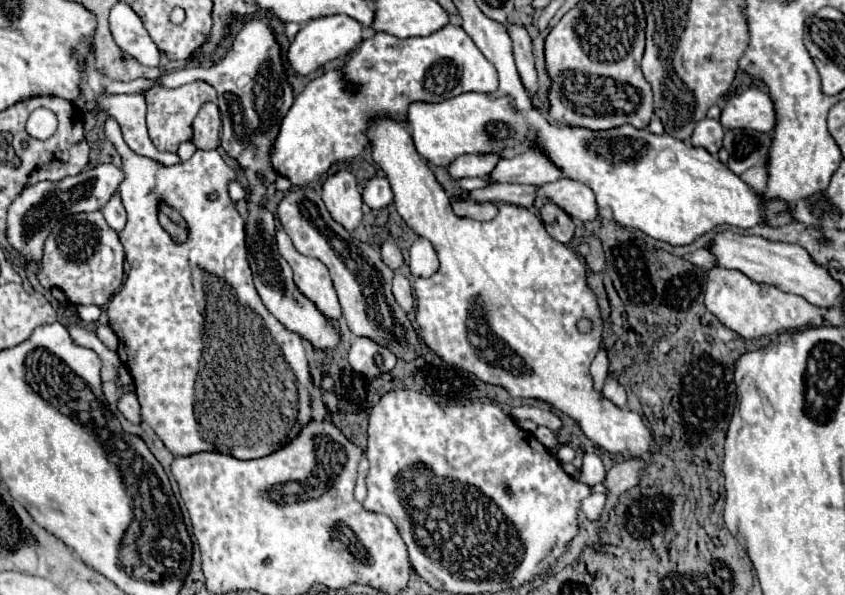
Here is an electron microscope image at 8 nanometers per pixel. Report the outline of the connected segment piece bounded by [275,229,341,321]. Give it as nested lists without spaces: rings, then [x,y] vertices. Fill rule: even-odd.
[[[283,229],[275,233],[275,241],[277,241],[279,253],[285,257],[285,261],[293,269],[293,279],[299,291],[307,299],[311,299],[327,319],[337,321],[341,317],[341,305],[333,289],[329,269],[319,259],[301,255],[293,247],[289,235]]]

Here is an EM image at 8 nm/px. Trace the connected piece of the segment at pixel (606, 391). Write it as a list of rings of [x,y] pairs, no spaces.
[[[607,377],[605,387],[603,387],[603,397],[607,397],[611,403],[615,403],[615,405],[621,407],[621,409],[627,405],[625,389],[615,381],[615,377]]]

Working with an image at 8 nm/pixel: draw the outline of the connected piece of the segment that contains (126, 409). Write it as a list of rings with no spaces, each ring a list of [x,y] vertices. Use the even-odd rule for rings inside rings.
[[[125,393],[125,395],[119,399],[117,409],[125,415],[127,421],[131,421],[131,423],[141,423],[141,407],[139,407],[139,401],[137,401],[137,395],[135,395],[135,393]]]

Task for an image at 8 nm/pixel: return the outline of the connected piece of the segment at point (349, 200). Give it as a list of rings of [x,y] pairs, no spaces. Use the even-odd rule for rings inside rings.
[[[339,171],[327,177],[323,183],[323,201],[331,217],[347,231],[355,231],[361,225],[363,199],[353,173]]]

